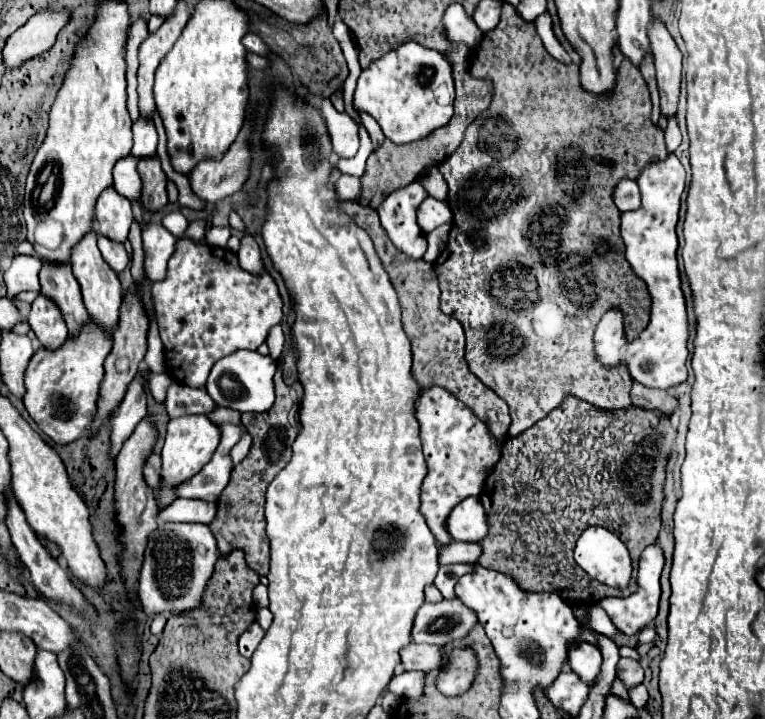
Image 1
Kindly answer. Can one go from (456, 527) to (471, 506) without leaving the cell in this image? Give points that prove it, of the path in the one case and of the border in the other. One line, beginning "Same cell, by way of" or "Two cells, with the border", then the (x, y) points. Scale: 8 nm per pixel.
Same cell, by way of (463, 517)

